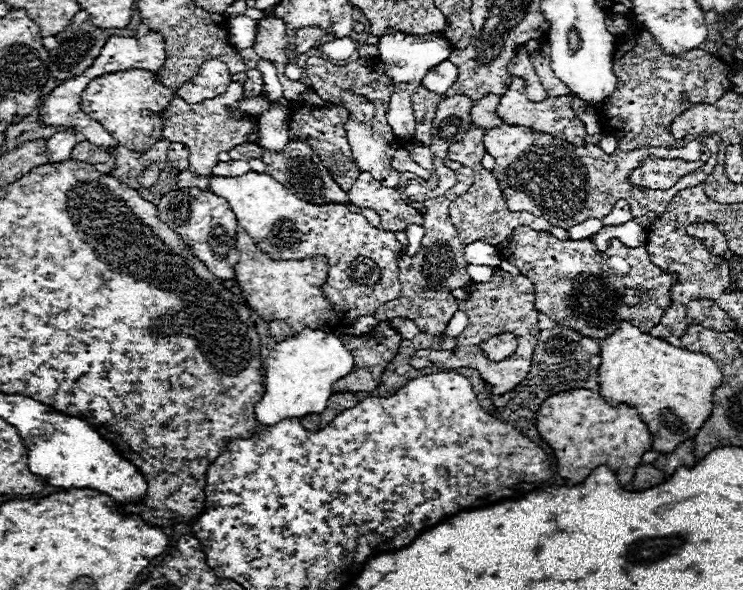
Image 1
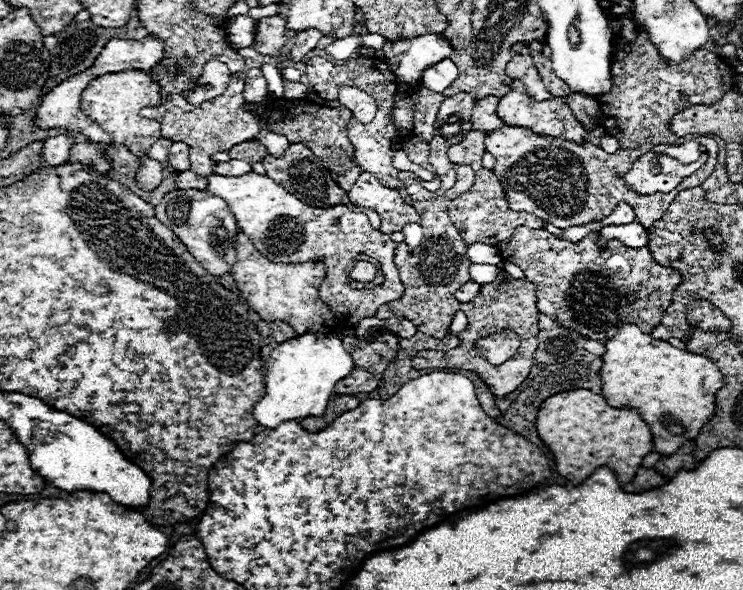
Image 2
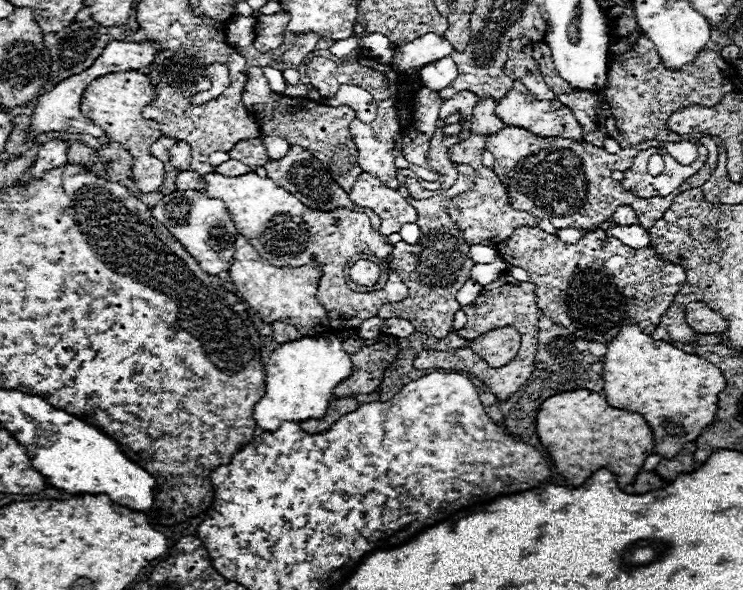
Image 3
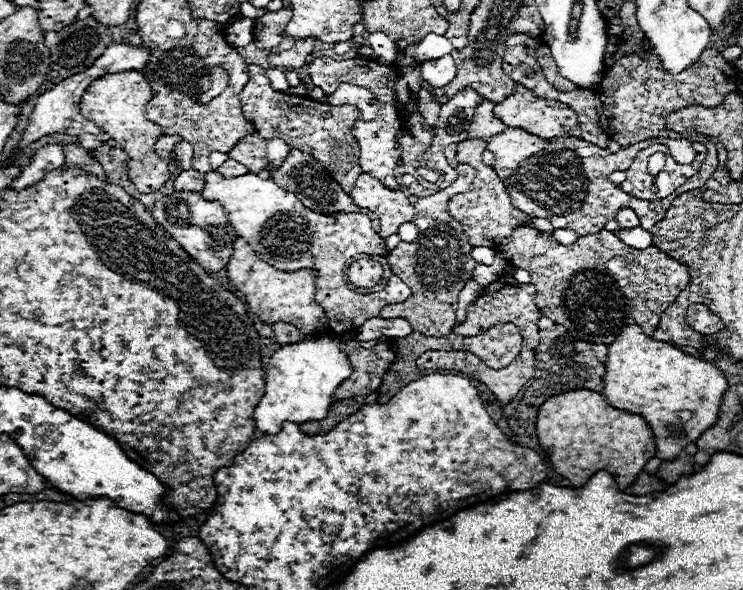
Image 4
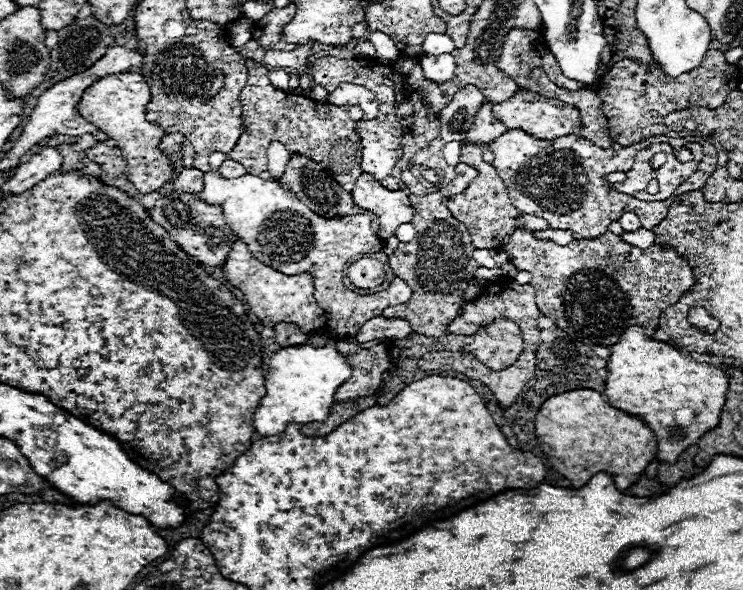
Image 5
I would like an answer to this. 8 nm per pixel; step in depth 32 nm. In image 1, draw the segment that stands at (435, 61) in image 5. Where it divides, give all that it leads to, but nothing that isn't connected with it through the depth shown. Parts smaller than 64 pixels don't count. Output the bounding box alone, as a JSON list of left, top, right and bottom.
[422,60,458,94]

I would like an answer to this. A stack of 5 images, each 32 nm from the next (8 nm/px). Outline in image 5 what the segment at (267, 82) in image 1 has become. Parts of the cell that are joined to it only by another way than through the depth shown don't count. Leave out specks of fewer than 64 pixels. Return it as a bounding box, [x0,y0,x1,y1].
[270,70,290,90]

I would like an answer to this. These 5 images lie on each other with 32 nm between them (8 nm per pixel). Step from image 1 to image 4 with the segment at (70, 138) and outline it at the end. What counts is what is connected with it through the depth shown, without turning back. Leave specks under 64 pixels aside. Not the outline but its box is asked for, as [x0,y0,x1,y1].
[8,144,64,190]

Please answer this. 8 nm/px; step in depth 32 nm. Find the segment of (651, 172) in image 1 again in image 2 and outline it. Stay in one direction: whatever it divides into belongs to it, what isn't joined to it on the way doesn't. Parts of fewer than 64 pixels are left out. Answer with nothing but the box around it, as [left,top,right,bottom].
[626,152,700,194]

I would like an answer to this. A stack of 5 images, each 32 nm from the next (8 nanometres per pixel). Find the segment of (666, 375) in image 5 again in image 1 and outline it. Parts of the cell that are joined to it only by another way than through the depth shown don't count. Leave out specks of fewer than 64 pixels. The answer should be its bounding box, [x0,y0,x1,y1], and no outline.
[598,322,722,454]

